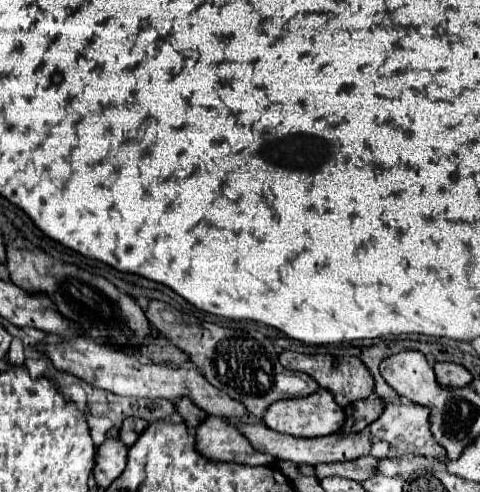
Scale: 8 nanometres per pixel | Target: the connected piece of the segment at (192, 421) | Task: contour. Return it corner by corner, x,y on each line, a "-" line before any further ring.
189,398
177,400
175,402
175,410
181,414
181,418
185,420
185,424
187,424
189,430
195,430
207,418
207,412
203,412
199,406
195,406
193,402
189,402

